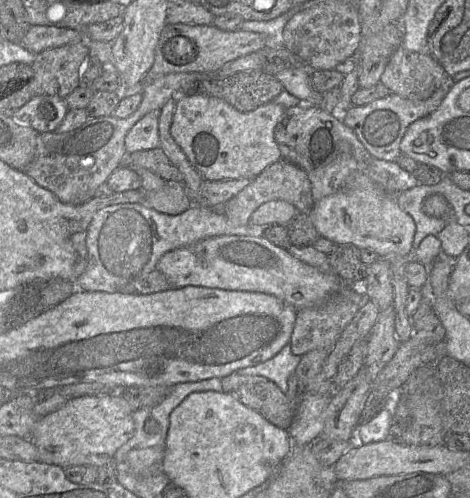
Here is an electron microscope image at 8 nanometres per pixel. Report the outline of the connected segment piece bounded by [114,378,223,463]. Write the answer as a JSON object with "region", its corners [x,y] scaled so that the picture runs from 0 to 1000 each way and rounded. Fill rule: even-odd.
{"region":[[[447,759],[438,763],[428,763],[419,767],[391,767],[368,775],[364,791],[343,809],[330,815],[311,815],[294,821],[283,829],[283,841],[287,849],[287,865],[281,880],[266,890],[249,906],[243,924],[253,928],[264,928],[270,912],[285,902],[302,902],[315,898],[328,898],[336,894],[347,894],[355,865],[360,859],[360,835],[362,829],[406,789],[411,787],[432,787],[432,785],[457,785],[474,787],[470,759]]]}

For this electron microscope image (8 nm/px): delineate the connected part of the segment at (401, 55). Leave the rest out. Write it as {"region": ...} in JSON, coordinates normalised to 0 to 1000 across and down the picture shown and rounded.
{"region":[[[857,88],[834,108],[809,165],[832,187],[872,201],[913,197],[955,155],[917,110],[877,104]]]}

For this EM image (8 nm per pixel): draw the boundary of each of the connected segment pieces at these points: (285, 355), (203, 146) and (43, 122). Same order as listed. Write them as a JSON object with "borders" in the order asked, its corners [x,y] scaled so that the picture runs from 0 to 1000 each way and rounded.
{"borders":[[[[611,691],[577,721],[543,735],[513,739],[504,747],[519,755],[560,755],[583,767],[609,791],[613,757],[628,749],[638,719],[621,709],[617,691]]],[[[430,187],[383,189],[372,197],[364,273],[432,359],[530,361],[600,319],[583,259],[609,215],[574,205],[532,225],[511,225],[477,201]]],[[[123,191],[70,193],[23,233],[43,251],[62,253],[81,267],[119,263],[147,221],[136,197]]]]}

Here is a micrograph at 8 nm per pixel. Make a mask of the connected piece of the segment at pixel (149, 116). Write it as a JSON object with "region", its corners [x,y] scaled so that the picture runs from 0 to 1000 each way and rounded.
{"region":[[[317,225],[304,233],[266,275],[266,299],[272,309],[330,299],[338,289],[336,225]]]}

